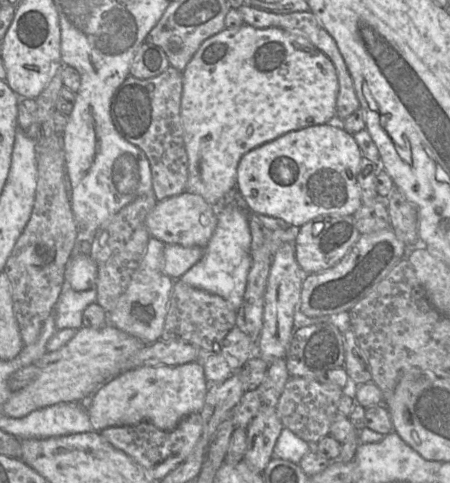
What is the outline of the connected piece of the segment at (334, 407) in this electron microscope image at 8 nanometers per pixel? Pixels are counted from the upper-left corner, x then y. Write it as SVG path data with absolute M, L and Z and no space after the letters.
M291 377L285 384L276 406L278 417L284 427L306 442L318 442L330 435L330 426L338 412L343 390L337 385L321 384L318 380Z

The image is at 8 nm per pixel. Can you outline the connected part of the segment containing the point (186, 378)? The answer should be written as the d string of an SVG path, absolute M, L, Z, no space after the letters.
M200 361L123 372L98 387L89 399L87 413L92 430L150 422L162 431L172 431L186 416L200 413L209 386Z

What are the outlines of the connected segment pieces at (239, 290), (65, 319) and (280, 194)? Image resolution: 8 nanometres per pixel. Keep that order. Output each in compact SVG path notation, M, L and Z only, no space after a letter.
M229 198L217 209L217 225L202 258L179 279L192 287L222 297L238 310L243 302L251 267L250 246L249 218L233 199Z
M65 281L62 287L62 291L60 293L58 302L55 306L55 324L57 330L62 330L65 328L72 328L74 330L78 330L83 327L82 323L82 315L87 306L92 303L96 303L97 299L97 291L95 288L86 290L86 291L75 291L73 290L69 283Z
M335 120L287 132L246 152L237 166L236 188L253 214L278 218L300 228L319 216L355 214L362 206L357 180L361 160L362 153L353 135Z

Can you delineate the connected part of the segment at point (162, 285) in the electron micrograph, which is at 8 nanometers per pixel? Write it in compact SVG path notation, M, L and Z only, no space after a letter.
M150 237L145 254L133 273L131 280L120 296L114 310L108 314L108 323L149 345L160 340L168 304L173 290L174 279L163 271L165 244Z

